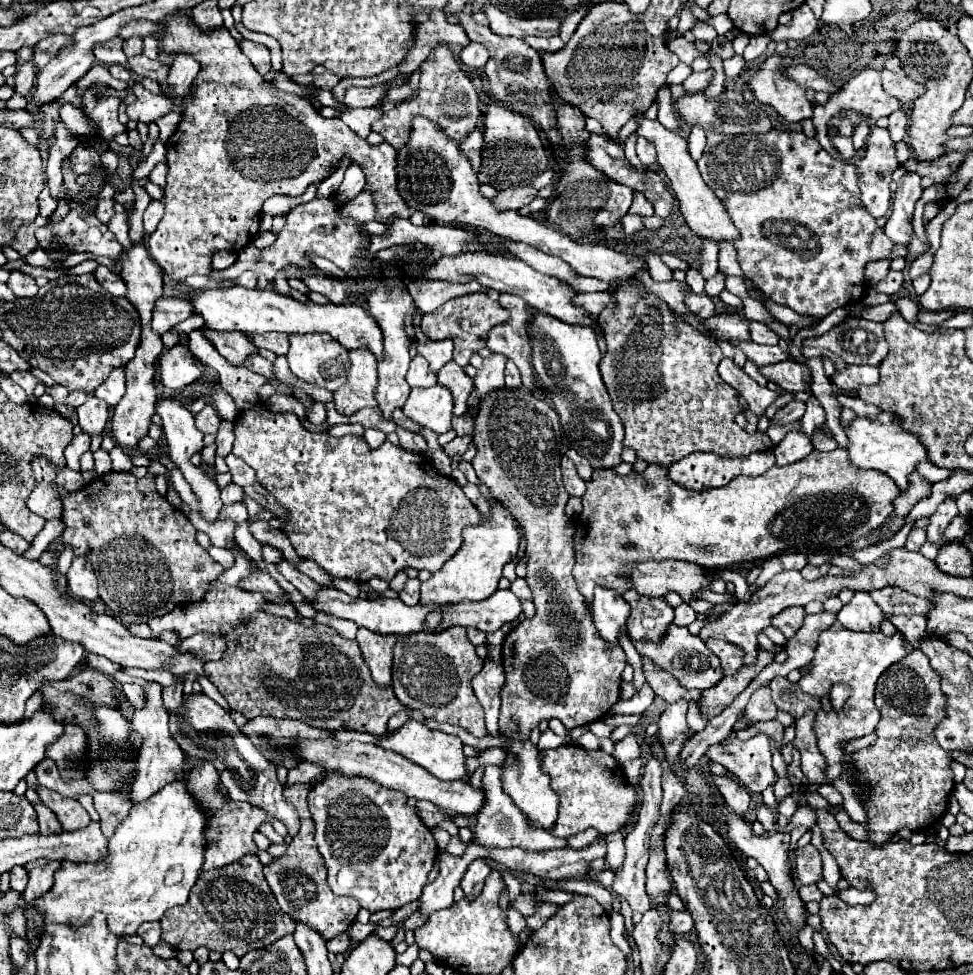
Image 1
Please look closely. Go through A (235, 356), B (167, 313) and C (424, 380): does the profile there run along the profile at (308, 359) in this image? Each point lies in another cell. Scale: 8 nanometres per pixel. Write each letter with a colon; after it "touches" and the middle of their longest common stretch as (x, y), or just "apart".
A: apart
B: apart
C: apart

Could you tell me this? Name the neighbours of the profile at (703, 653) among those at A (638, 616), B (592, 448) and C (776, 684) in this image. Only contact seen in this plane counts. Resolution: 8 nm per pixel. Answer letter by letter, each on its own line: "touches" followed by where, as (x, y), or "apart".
A: touches (652, 640)
B: apart
C: apart

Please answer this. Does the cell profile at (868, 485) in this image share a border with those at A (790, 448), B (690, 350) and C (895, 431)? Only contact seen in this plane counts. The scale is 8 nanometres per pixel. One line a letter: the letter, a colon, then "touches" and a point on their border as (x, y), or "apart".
A: touches (797, 461)
B: touches (658, 464)
C: touches (872, 469)

